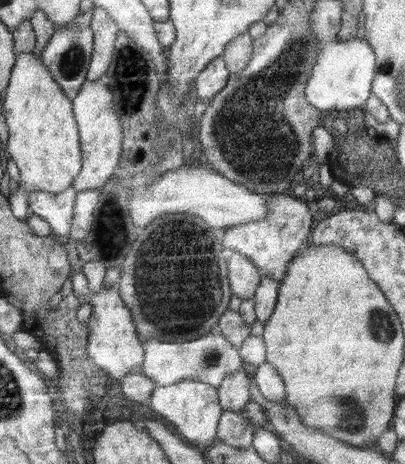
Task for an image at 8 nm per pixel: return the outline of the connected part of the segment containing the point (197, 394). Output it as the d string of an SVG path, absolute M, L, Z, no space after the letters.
M199 380L180 381L173 386L158 386L153 395L150 410L157 417L167 419L184 440L189 440L196 445L203 444L203 446L211 447L211 442L215 440L215 436L218 436L217 422L224 410L219 406L220 400L217 400L217 391L214 385Z

